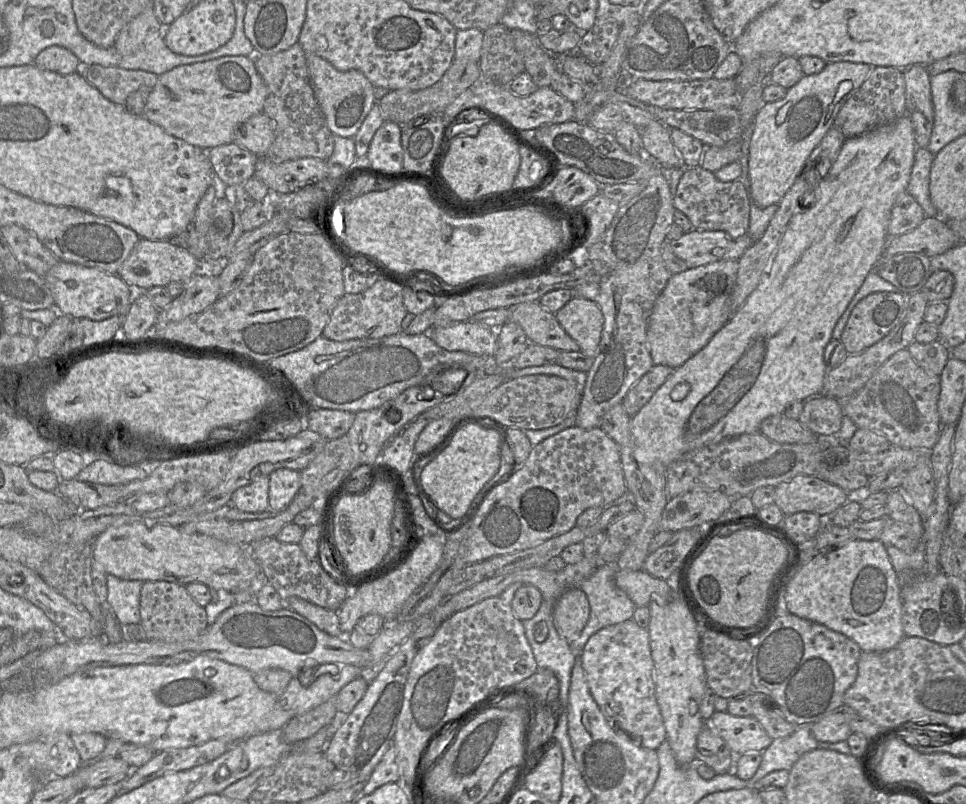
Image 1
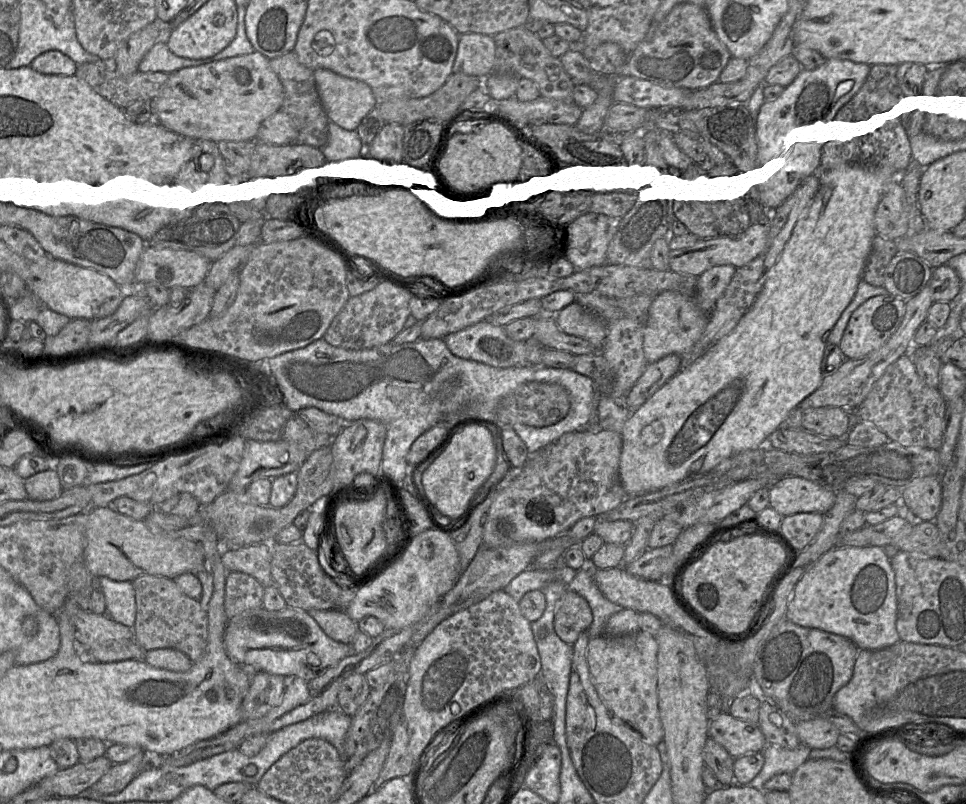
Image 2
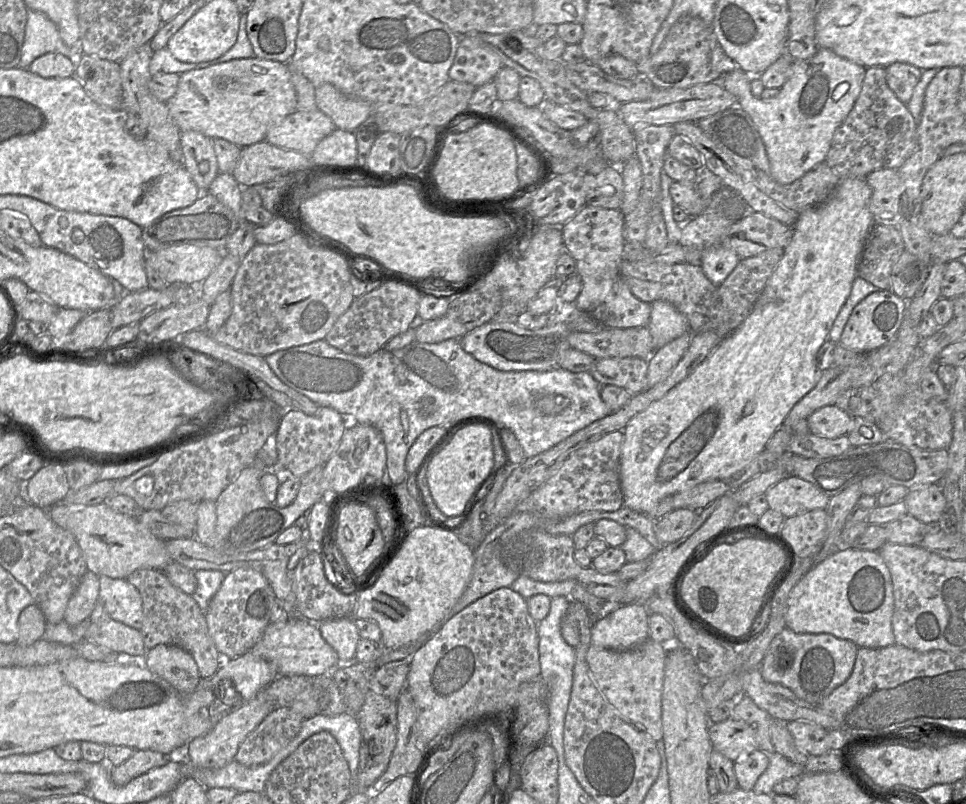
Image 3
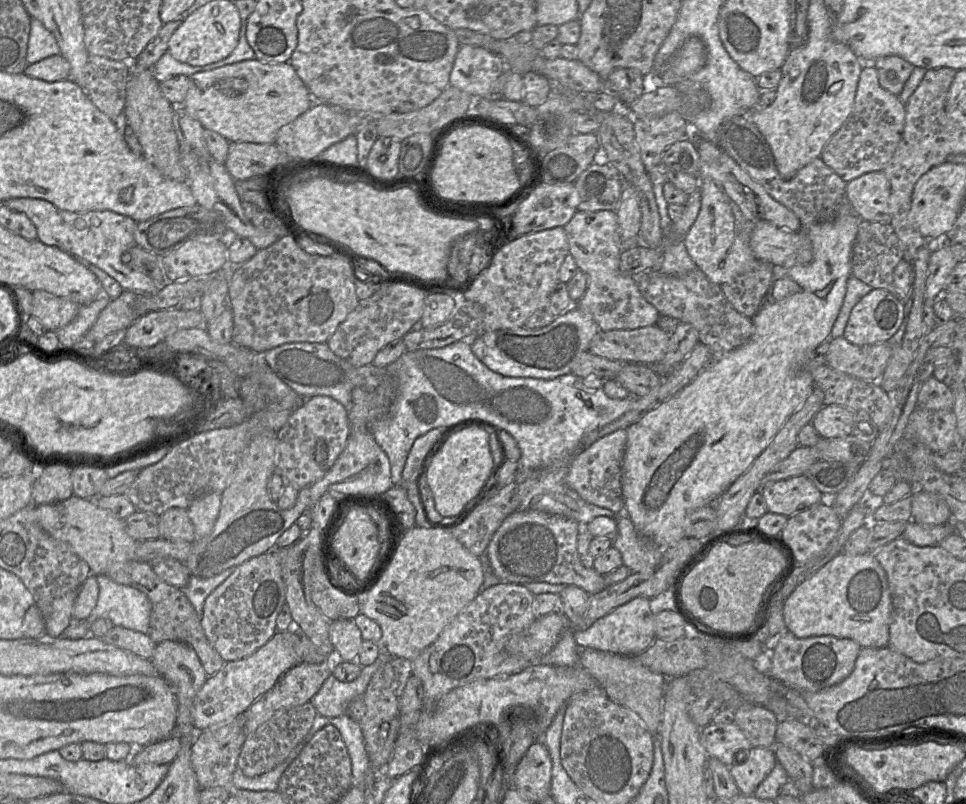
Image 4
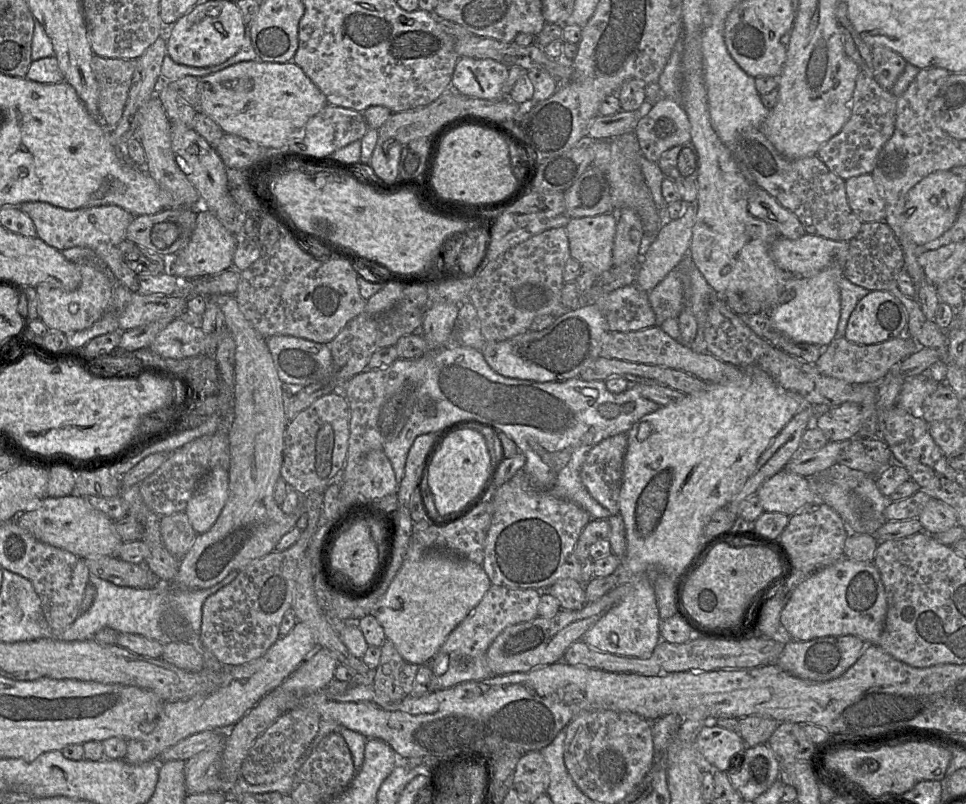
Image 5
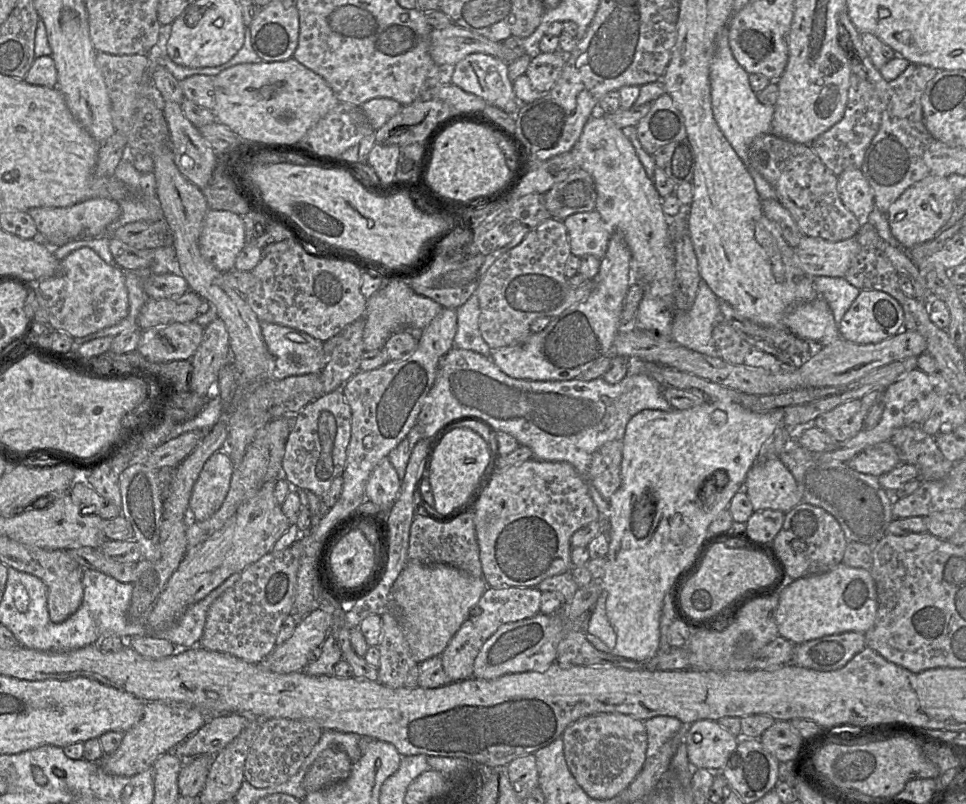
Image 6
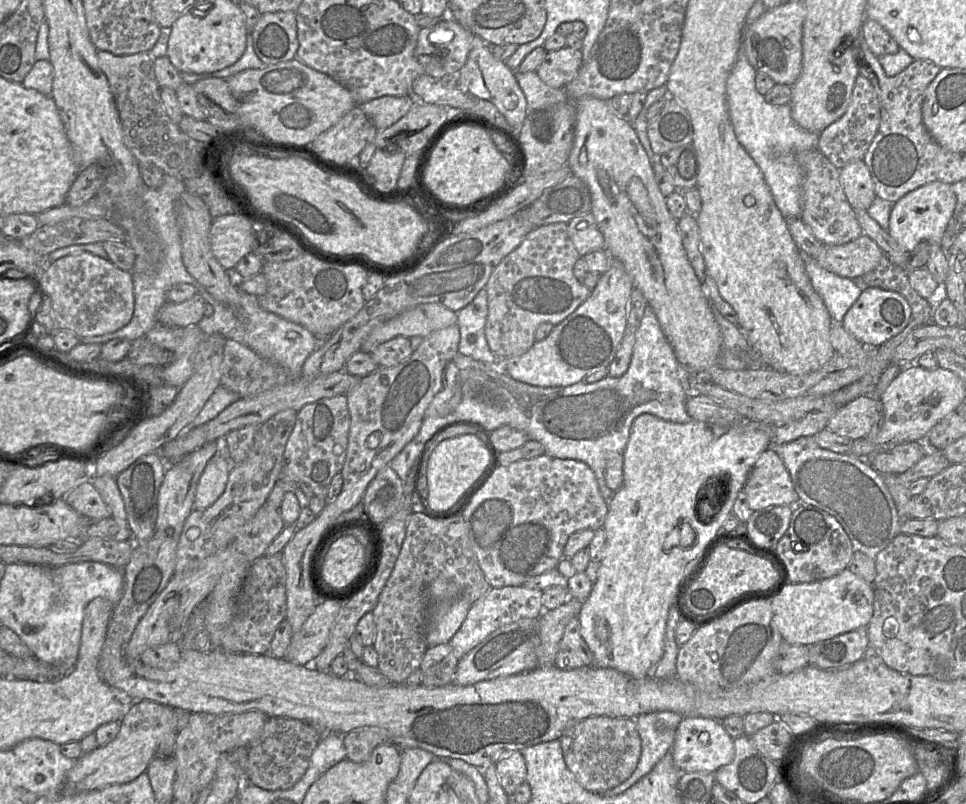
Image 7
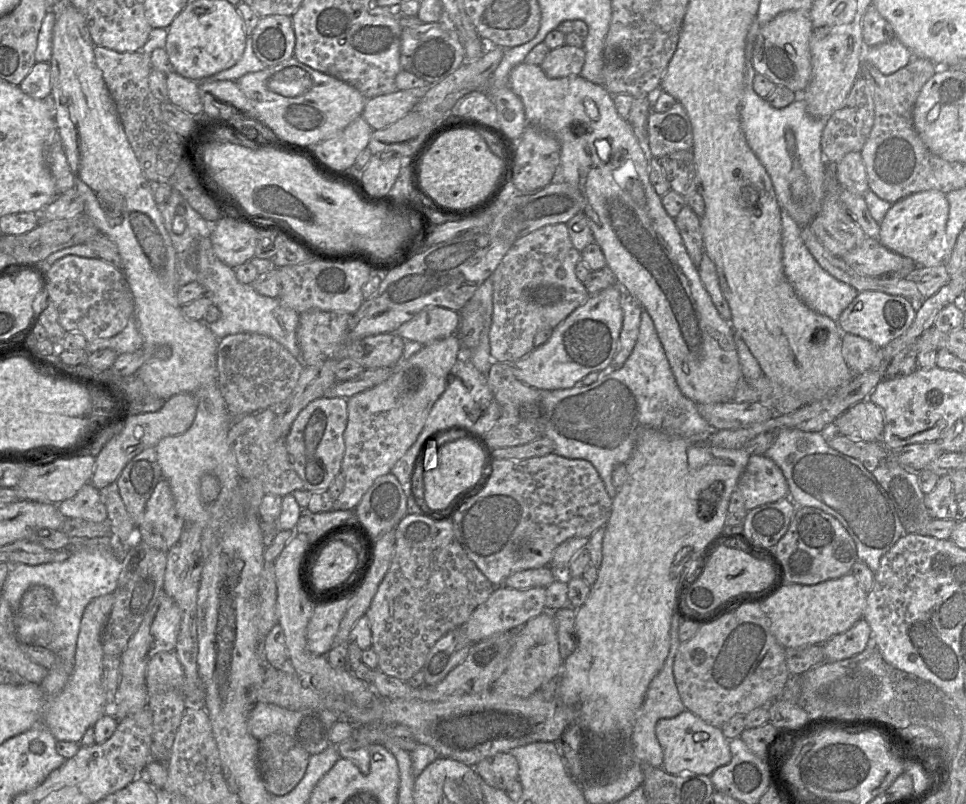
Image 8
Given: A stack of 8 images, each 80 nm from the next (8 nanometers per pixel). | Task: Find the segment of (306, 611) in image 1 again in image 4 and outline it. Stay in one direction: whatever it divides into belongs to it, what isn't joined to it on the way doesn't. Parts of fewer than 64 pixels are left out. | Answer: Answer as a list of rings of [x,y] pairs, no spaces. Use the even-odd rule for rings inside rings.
[[[354,619],[331,621],[329,637],[335,650],[335,659],[332,661],[357,662],[364,640]]]

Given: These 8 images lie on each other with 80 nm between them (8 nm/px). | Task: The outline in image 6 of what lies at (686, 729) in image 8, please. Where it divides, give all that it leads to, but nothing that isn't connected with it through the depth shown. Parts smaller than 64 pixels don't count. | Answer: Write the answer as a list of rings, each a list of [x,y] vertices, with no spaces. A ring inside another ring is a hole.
[[[699,720],[691,725],[684,738],[687,756],[694,769],[707,769],[714,773],[721,773],[729,765],[729,759],[736,754],[739,739],[724,729],[717,721]]]

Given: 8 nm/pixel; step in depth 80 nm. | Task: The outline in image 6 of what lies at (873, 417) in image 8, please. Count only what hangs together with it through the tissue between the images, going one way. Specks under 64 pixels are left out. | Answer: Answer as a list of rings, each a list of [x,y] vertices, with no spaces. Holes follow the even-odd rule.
[[[861,400],[845,402],[833,410],[822,414],[814,425],[831,435],[839,443],[855,437],[864,429],[865,417],[861,412]]]

